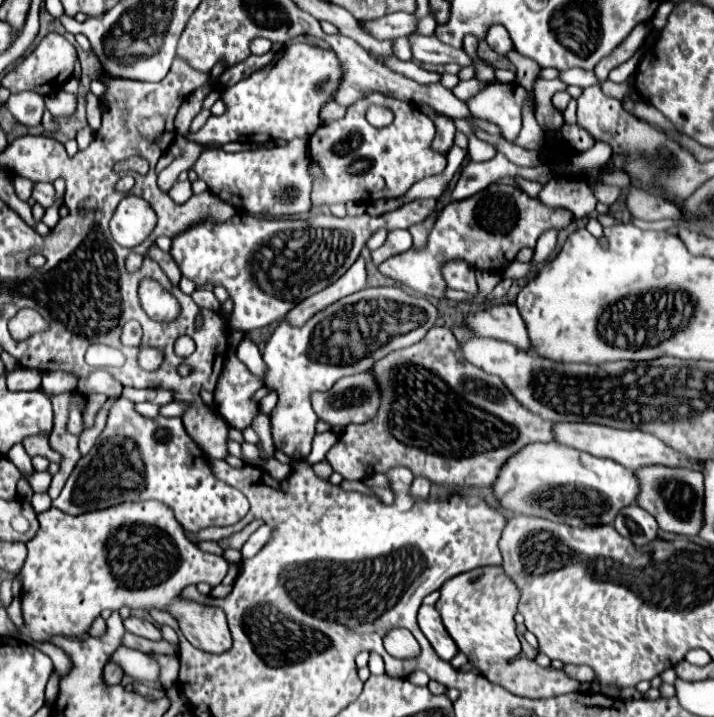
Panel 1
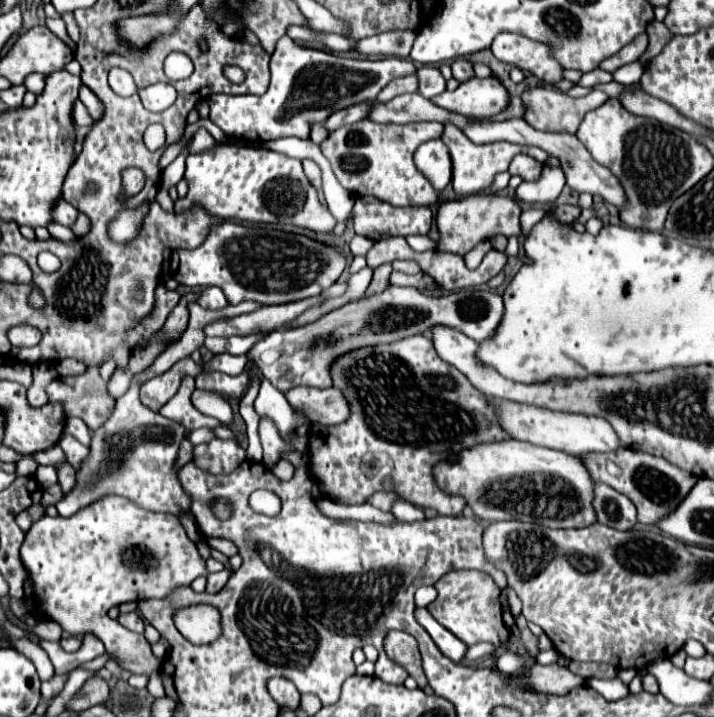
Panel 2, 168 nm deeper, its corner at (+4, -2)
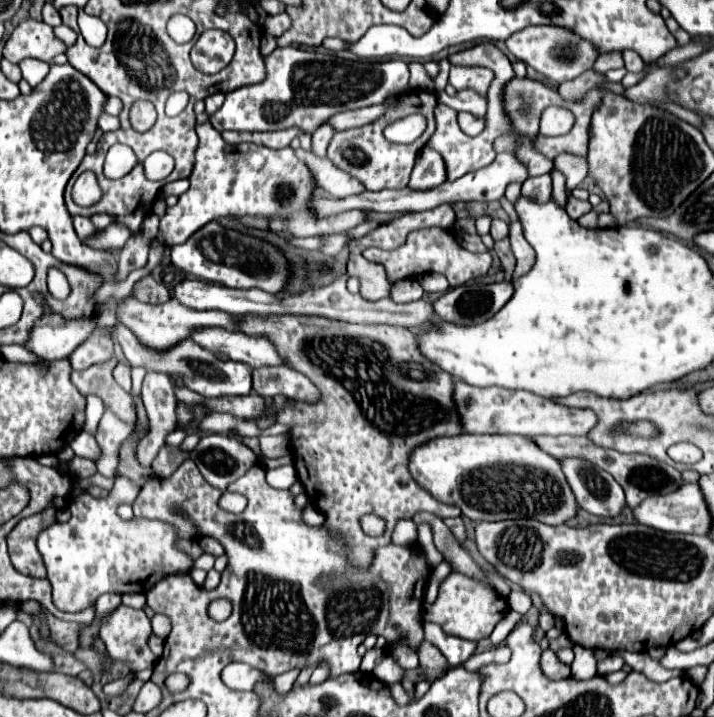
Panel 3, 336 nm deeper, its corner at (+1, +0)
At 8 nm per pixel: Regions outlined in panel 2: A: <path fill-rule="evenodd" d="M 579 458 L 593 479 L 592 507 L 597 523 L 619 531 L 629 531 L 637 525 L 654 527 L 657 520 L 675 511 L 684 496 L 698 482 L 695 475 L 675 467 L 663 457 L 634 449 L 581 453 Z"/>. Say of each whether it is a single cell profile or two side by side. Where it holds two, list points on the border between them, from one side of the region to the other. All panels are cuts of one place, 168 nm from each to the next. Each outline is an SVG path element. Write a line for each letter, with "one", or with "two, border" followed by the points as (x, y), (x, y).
A: two, border (593, 480), (606, 482), (621, 492), (632, 503), (638, 524)

